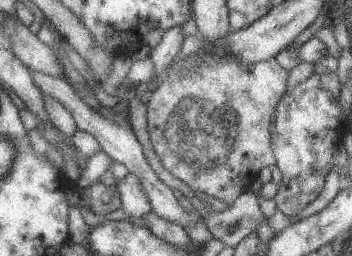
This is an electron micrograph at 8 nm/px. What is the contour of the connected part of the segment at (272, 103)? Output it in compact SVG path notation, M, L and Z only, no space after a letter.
M192 53L187 58L177 58L174 68L170 68L170 72L158 88L152 92L146 99L147 104L147 124L149 128L149 138L152 142L154 151L160 158L162 166L175 176L185 182L194 191L206 192L212 198L220 198L227 204L227 208L232 208L232 204L238 200L246 191L249 191L253 186L258 183L257 177L265 166L274 167L276 159L271 146L271 129L272 118L274 118L278 101L284 96L285 90L288 86L289 71L280 66L276 57L272 57L268 61L257 62L256 64L244 64L232 56L224 56L224 58L204 58L204 56L196 56Z

